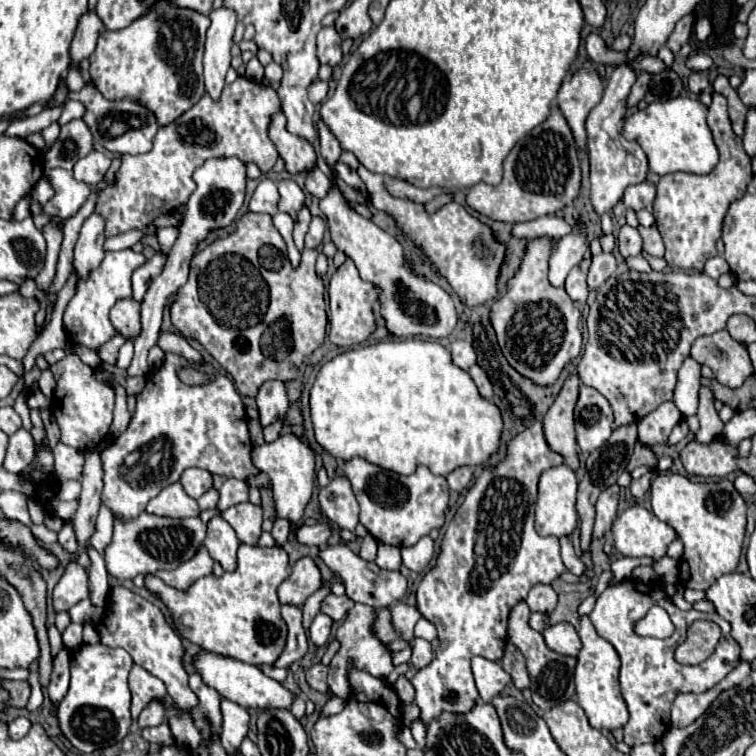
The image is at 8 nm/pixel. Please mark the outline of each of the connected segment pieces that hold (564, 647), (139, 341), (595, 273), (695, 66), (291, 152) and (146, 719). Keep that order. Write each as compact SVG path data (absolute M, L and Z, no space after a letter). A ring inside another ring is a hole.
M557 623L557 625L551 625L543 631L543 637L545 637L545 643L549 649L553 649L555 653L559 655L569 655L569 657L575 657L581 649L581 641L579 641L579 635L575 631L573 625L569 623Z
M225 157L225 159L207 159L195 173L193 173L193 181L197 183L197 189L191 193L191 197L185 203L185 213L179 221L179 237L171 249L171 253L167 255L167 263L161 271L159 277L155 277L155 281L151 283L145 301L141 303L141 323L143 323L143 331L137 339L133 339L135 345L135 357L127 369L129 375L147 375L149 367L147 367L147 353L153 345L157 345L159 339L159 327L161 327L161 315L163 315L163 307L169 295L177 293L177 289L187 281L187 273L189 273L189 263L193 259L193 253L197 249L197 245L207 237L209 231L213 229L223 229L229 227L243 201L245 201L245 181L247 181L247 165L237 159L237 157Z
M611 253L595 255L593 263L591 263L591 269L589 269L589 277L587 277L589 291L599 289L613 273L615 273L615 257Z
M703 52L694 53L687 60L687 66L692 71L707 71L712 64L711 57Z
M277 113L271 119L269 139L275 143L279 155L285 161L285 171L289 171L291 175L307 173L307 171L313 171L317 167L317 155L315 155L313 145L303 137L291 135L285 129L283 113Z
M151 701L151 705L147 705L141 715L139 715L139 727L145 729L145 727L157 727L165 721L163 717L163 707L159 701Z

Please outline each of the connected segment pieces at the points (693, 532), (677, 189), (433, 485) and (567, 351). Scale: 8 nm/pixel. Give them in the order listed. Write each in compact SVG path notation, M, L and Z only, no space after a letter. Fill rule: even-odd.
M641 441L635 443L633 455L627 463L627 471L639 465L647 465L653 473L651 509L655 517L669 523L685 545L679 577L681 585L705 591L721 575L733 573L741 555L741 545L745 537L745 511L747 511L747 505L733 487L733 483L729 479L713 483L693 483L691 479L679 473L661 473L657 471L657 455L651 451L649 445Z
M713 93L713 103L709 105L707 115L709 129L715 137L719 149L719 163L707 175L691 173L669 173L663 175L657 183L657 195L653 201L655 225L665 243L667 263L687 271L703 271L703 265L709 257L717 255L715 243L721 239L723 217L733 201L739 201L745 193L747 181L751 181L751 157L745 153L743 143L735 137L731 121L727 115L727 99L721 93Z
M355 457L339 463L335 475L349 479L361 507L359 523L365 525L365 529L381 543L395 547L411 547L421 537L429 535L431 529L441 529L445 523L445 509L449 501L447 481L445 477L433 475L423 465L419 465L413 475L403 477L387 469L381 471L379 465Z
M549 237L531 241L521 271L509 281L507 295L497 299L491 307L491 321L497 331L503 355L521 375L529 377L537 385L551 385L563 367L581 351L581 313L567 297L563 287L555 289L547 281L549 251Z

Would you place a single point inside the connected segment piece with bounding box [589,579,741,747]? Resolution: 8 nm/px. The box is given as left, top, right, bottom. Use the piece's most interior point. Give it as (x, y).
(650, 678)

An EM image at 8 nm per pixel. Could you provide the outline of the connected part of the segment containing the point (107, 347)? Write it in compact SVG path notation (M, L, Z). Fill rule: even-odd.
M115 335L113 339L109 339L107 343L103 343L101 347L99 347L99 357L101 357L101 361L103 363L109 363L109 365L115 365L115 357L117 357L117 351L119 351L119 347L125 343L125 339L123 337L119 337Z

